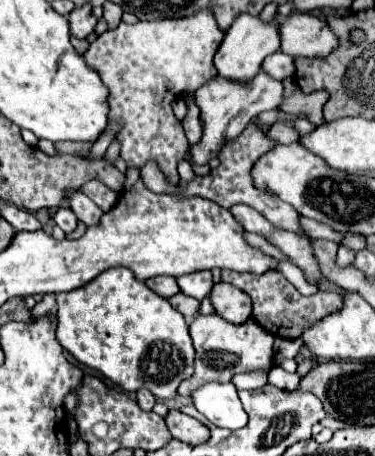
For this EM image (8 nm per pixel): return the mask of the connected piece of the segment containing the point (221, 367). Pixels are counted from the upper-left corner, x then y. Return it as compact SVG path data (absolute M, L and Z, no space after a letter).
M196 315L196 319L190 323L190 337L196 349L196 371L190 379L180 383L180 395L192 395L198 387L212 381L228 383L236 373L268 371L274 365L274 337L264 331L254 319L232 325L218 315Z

